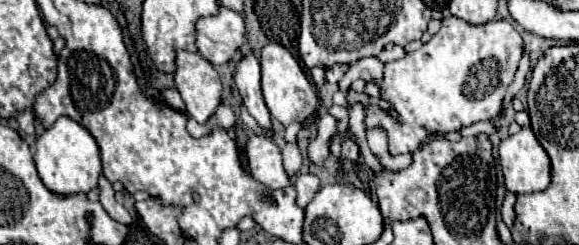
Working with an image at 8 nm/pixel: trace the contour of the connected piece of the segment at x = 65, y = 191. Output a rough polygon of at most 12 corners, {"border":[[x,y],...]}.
{"border":[[67,117],[37,137],[43,185],[67,197],[101,177],[99,147]]}

